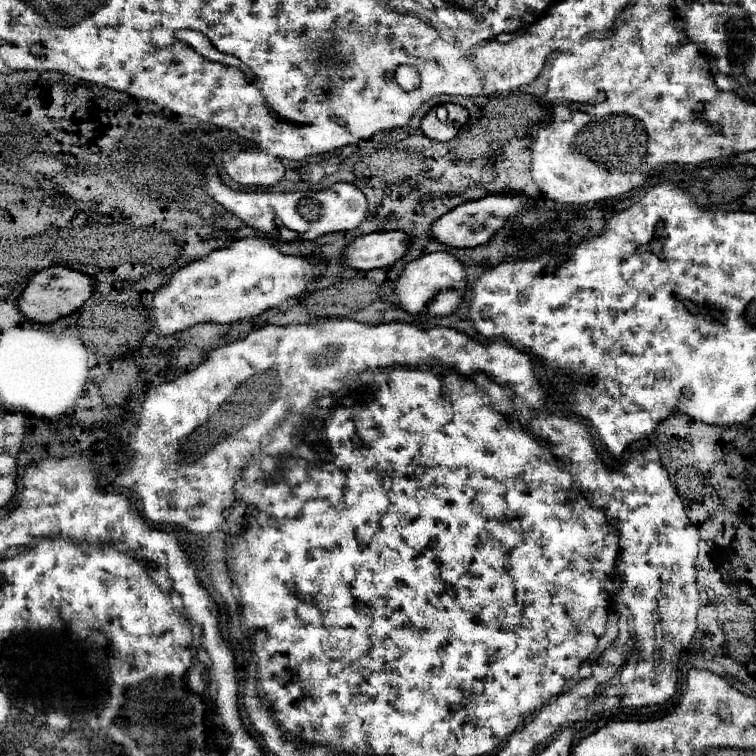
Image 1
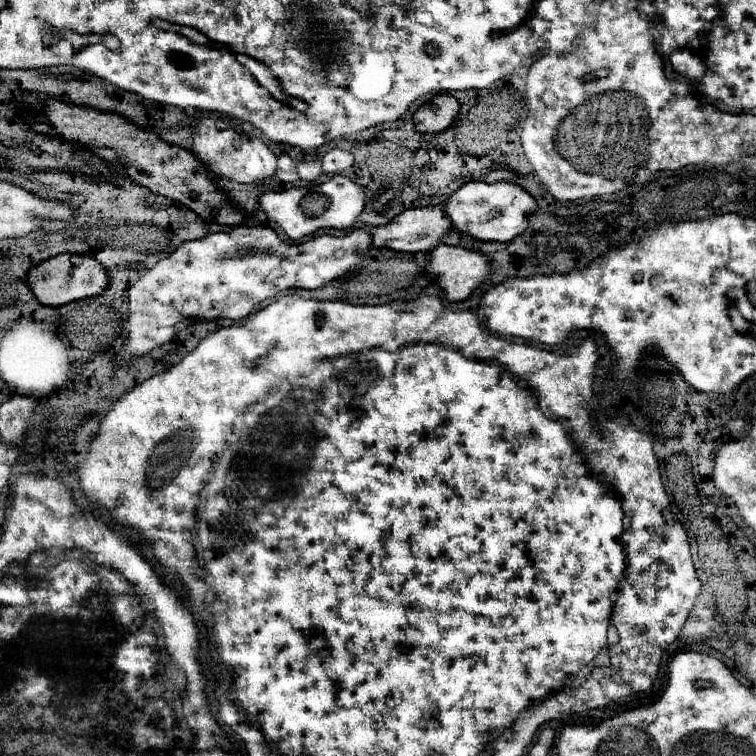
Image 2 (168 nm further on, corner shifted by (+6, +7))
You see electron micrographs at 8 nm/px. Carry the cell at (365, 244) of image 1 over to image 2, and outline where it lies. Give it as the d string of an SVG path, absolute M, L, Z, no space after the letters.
M436 205L436 207L420 207L420 209L402 211L390 223L372 227L370 235L372 235L372 247L376 249L392 249L392 251L408 251L408 253L424 251L426 253L434 249L440 243L440 237L448 231L450 231L450 219L444 215L444 205Z

